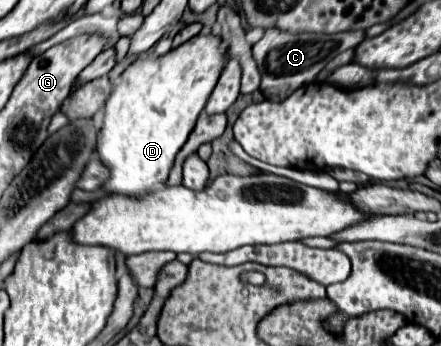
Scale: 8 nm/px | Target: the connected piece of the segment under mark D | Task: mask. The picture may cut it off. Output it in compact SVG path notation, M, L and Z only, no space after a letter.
M198 34L196 38L186 40L182 46L170 50L164 56L136 58L122 72L120 84L112 90L110 98L106 100L106 116L96 146L100 160L110 168L110 180L104 184L108 192L142 196L150 192L154 184L164 184L168 180L168 172L174 164L174 158L178 150L186 144L196 124L196 118L204 110L226 62L228 48L222 44L222 38L218 34Z

